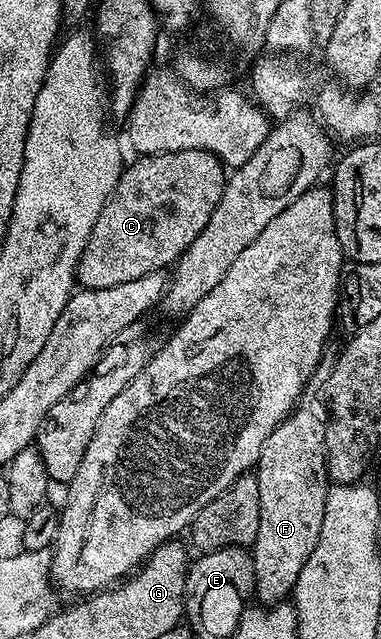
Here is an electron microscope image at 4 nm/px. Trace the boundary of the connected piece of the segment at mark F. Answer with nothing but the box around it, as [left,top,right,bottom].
[251,405,331,605]

